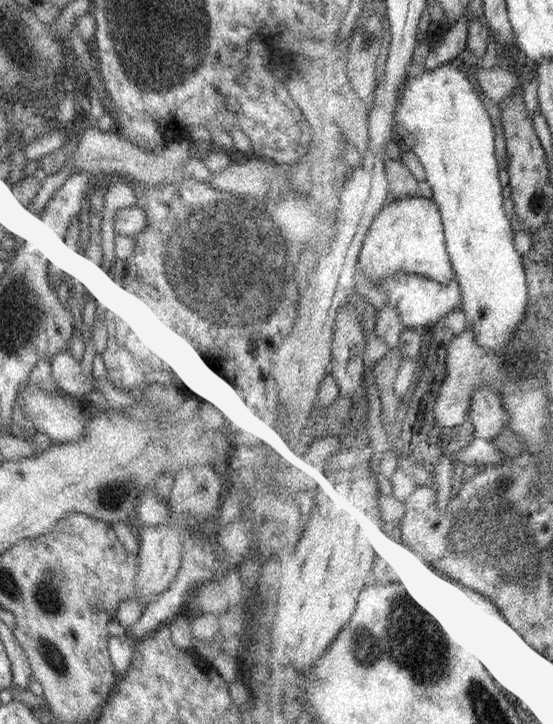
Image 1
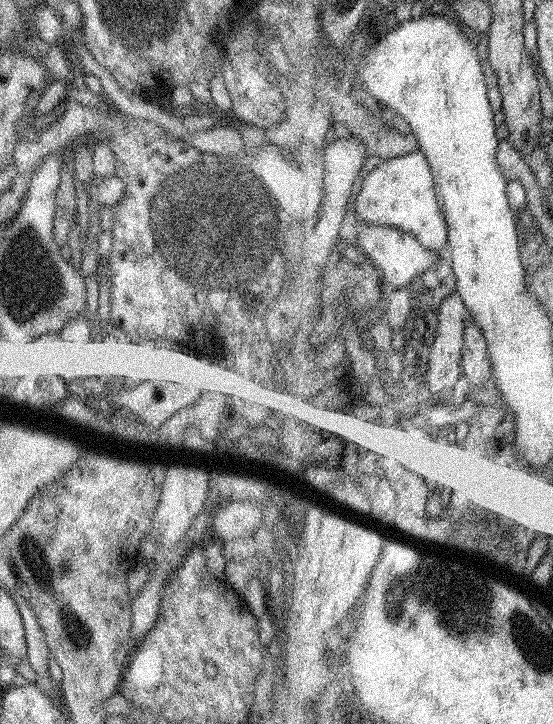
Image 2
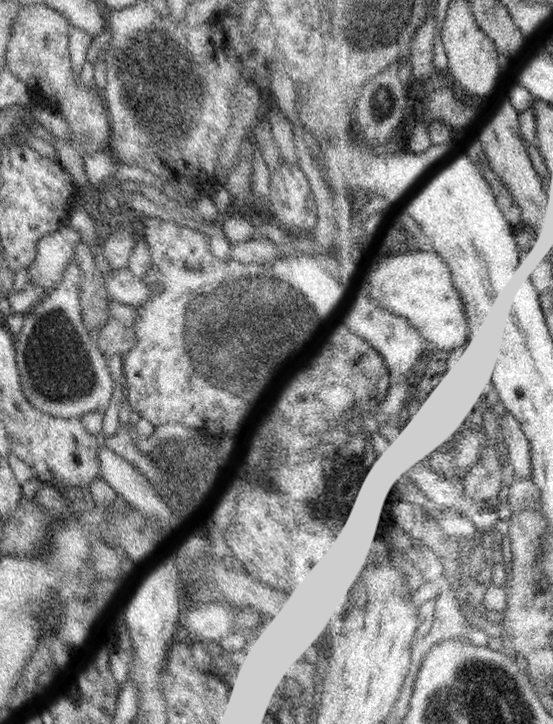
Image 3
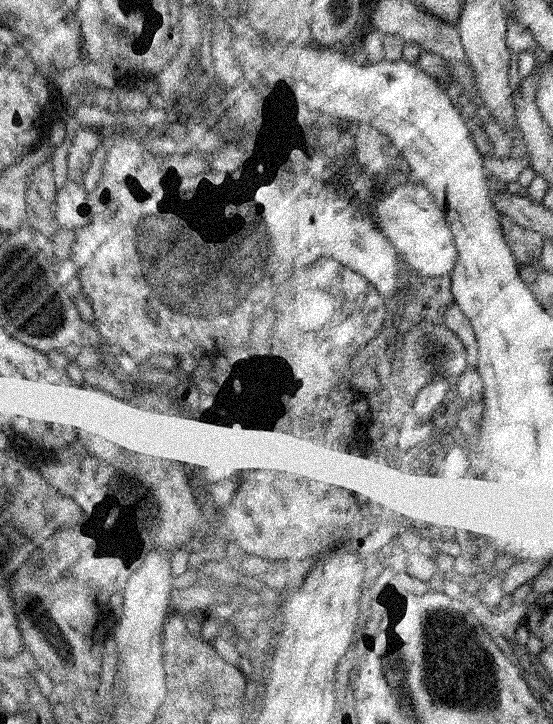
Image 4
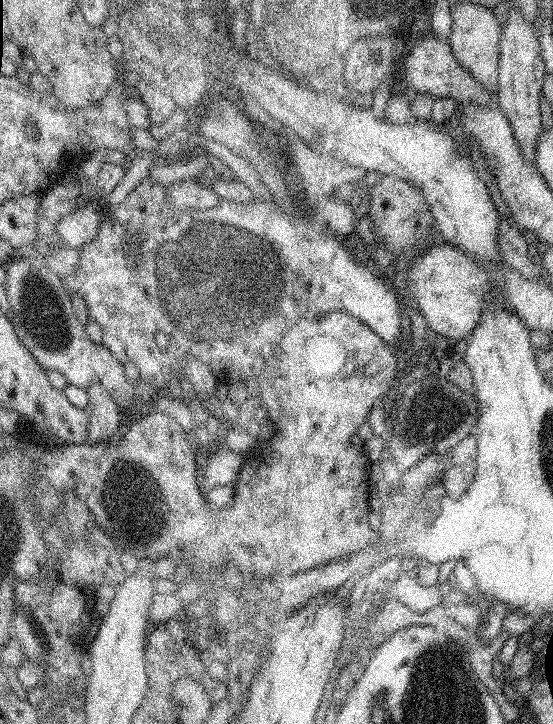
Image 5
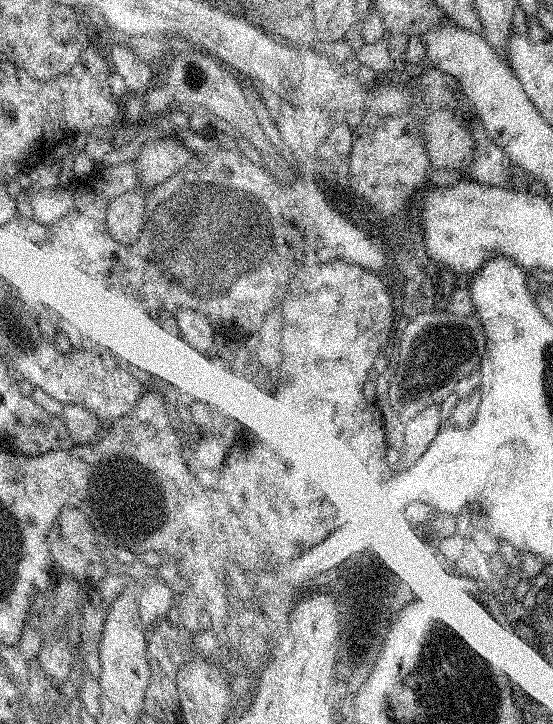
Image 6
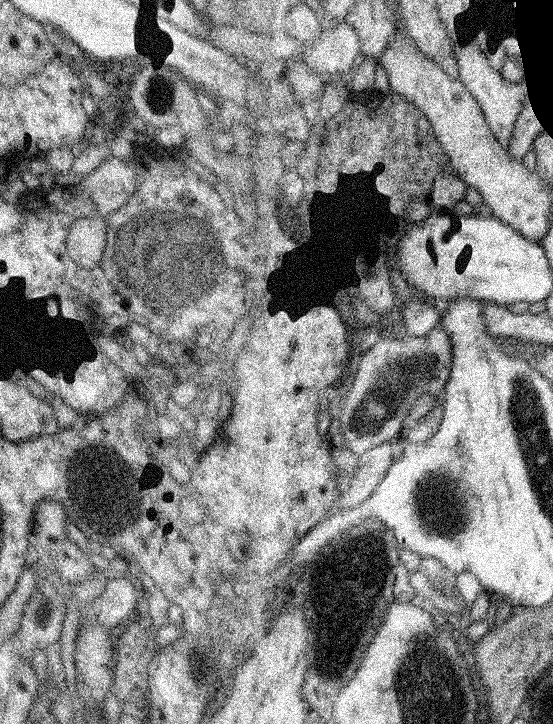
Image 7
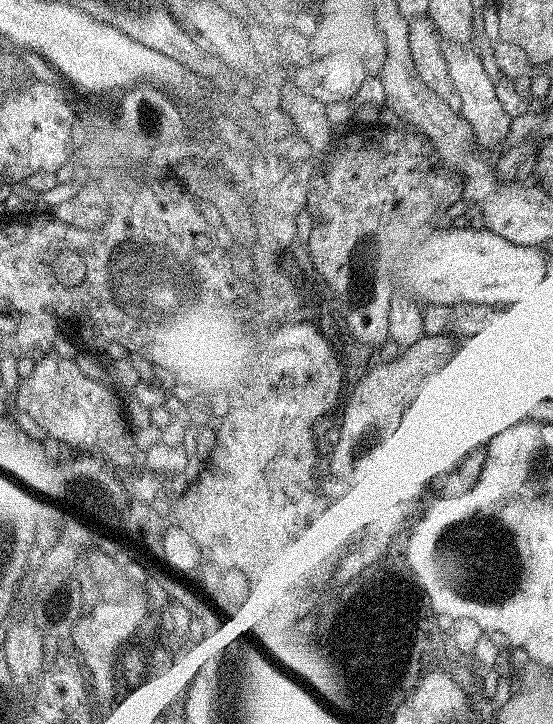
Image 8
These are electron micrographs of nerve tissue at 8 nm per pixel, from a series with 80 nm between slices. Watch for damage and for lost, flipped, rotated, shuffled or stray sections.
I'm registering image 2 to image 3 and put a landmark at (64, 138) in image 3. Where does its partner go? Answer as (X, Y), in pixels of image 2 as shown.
(43, 33)

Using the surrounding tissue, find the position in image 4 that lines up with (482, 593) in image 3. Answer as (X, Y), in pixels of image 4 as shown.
(432, 539)

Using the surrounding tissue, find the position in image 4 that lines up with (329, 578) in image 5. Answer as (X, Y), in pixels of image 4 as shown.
(336, 555)

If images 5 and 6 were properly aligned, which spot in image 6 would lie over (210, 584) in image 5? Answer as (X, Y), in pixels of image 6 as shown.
(211, 572)

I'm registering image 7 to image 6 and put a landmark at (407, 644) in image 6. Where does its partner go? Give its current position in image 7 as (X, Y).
(382, 644)

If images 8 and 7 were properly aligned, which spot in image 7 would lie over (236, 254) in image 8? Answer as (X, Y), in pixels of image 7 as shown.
(240, 224)

